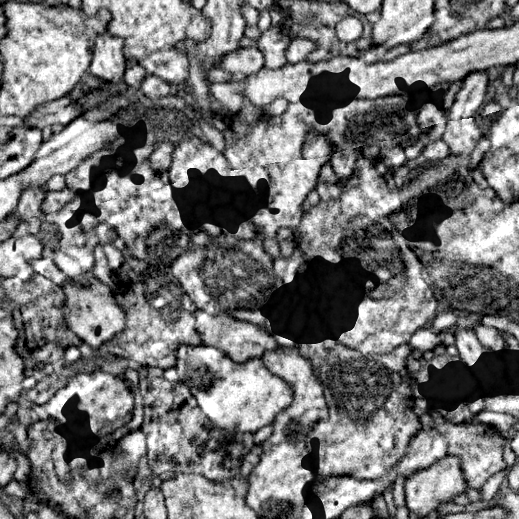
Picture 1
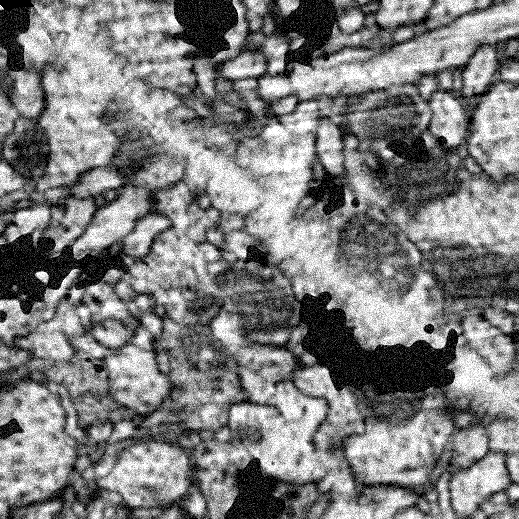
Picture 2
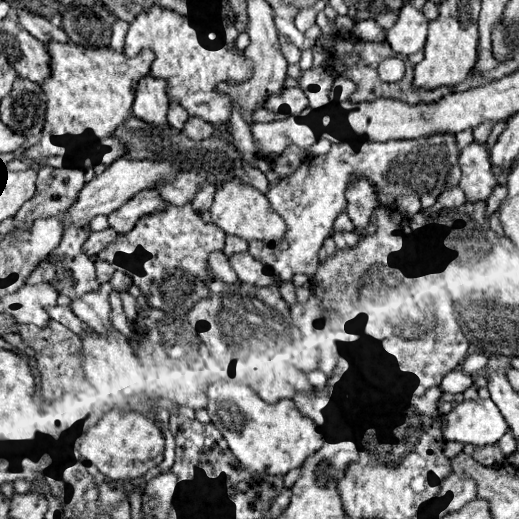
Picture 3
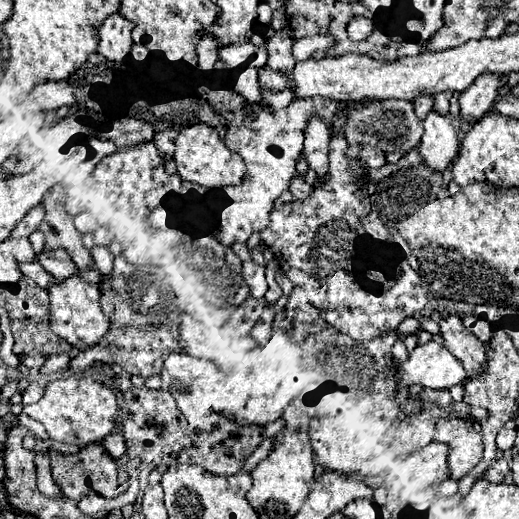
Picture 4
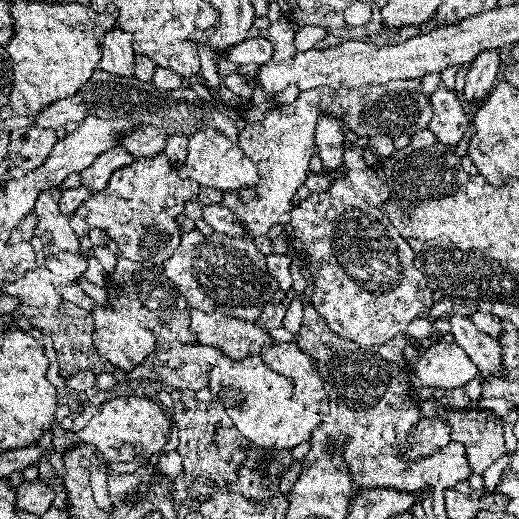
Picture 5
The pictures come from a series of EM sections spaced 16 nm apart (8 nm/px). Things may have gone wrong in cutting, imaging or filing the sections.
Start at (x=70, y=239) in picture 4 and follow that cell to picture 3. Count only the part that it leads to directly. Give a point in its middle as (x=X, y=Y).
(x=75, y=274)

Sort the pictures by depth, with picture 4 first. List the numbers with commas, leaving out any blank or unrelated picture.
4, 2, 5, 1, 3

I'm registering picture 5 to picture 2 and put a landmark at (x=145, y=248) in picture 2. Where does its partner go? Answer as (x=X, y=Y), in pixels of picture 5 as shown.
(x=102, y=182)

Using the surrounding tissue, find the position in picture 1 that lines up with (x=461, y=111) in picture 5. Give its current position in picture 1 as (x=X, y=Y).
(x=474, y=124)

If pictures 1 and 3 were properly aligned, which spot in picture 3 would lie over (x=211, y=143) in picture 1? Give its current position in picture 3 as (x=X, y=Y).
(x=253, y=183)

